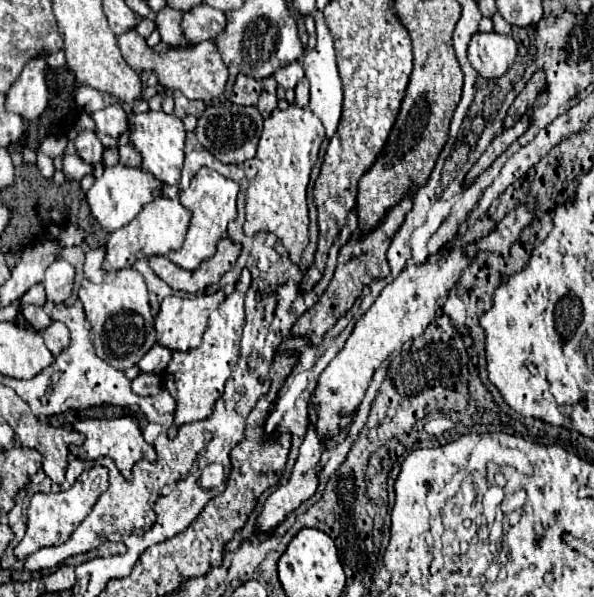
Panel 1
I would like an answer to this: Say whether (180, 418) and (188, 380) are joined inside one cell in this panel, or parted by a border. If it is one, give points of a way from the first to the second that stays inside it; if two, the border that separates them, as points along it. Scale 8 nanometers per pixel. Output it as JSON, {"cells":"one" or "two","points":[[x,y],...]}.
{"cells":"one","points":[[187,399]]}

